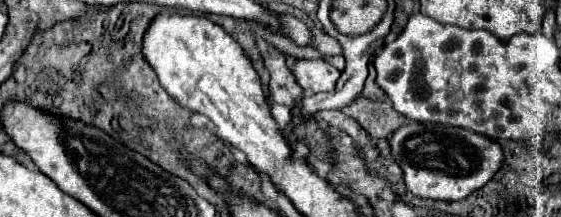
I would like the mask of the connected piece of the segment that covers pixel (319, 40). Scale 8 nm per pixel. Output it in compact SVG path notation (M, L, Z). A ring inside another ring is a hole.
M317 32L317 34L315 34L315 40L313 40L313 46L315 46L319 52L323 52L325 56L339 56L339 54L343 54L343 48L341 48L341 46L337 44L337 40L331 38L329 34Z

